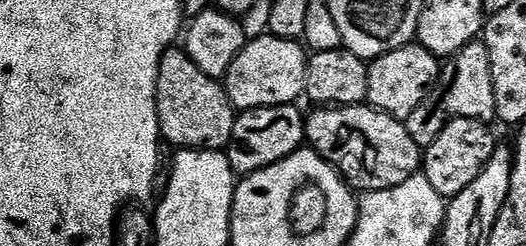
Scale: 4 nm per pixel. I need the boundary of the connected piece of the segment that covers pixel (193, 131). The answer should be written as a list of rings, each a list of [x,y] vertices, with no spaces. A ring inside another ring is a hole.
[[[164,50],[159,56],[159,76],[155,90],[155,104],[159,118],[159,134],[172,143],[172,148],[189,151],[223,151],[233,137],[233,125],[237,114],[235,106],[229,101],[227,88],[222,82],[209,77],[188,57],[186,50]]]

